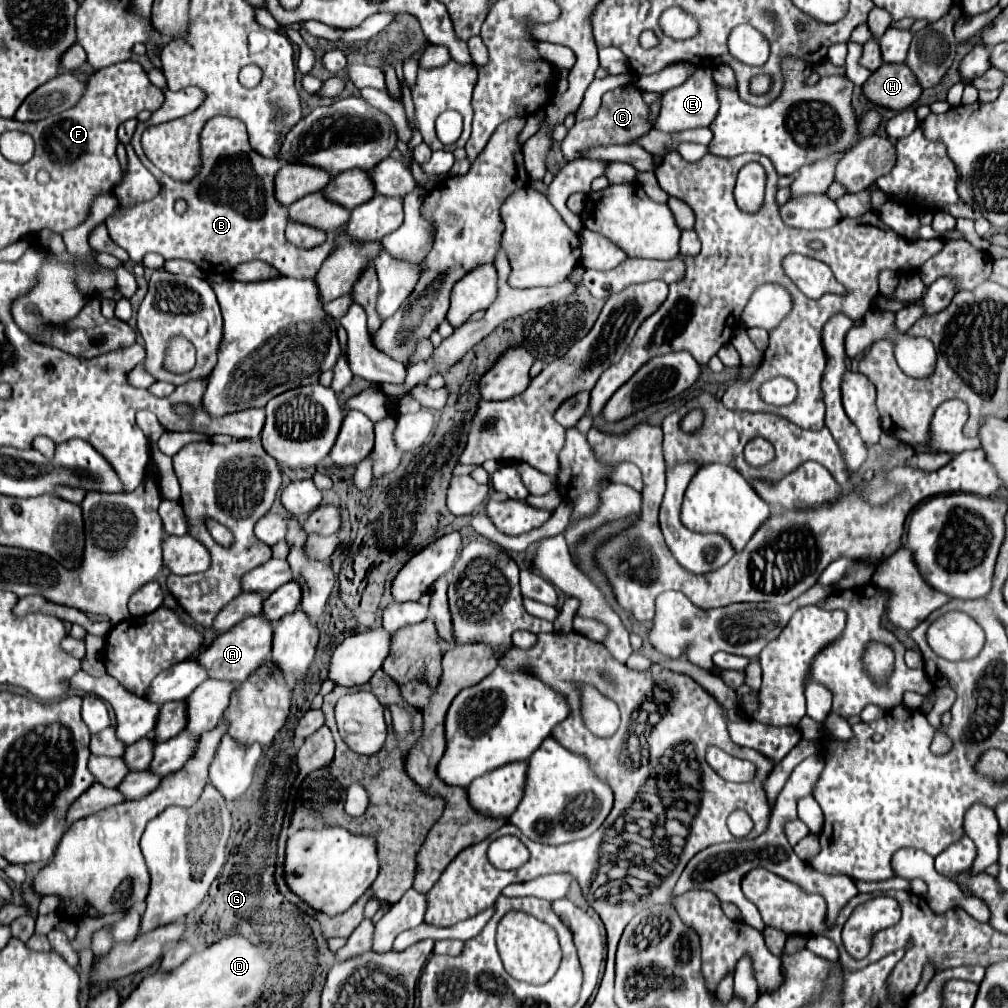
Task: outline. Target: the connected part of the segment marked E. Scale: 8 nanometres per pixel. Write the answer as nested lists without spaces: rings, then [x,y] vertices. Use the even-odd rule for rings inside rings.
[[[698,69],[694,77],[690,77],[686,83],[678,85],[676,89],[670,89],[662,97],[662,109],[654,123],[654,129],[664,133],[682,133],[686,129],[696,127],[708,127],[718,113],[718,99],[714,89],[714,79],[710,69]]]

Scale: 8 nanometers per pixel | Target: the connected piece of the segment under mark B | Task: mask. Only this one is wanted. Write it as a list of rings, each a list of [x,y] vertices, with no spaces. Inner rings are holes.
[[[186,87],[182,91],[166,91],[164,105],[152,113],[146,123],[138,123],[132,137],[132,147],[144,167],[158,179],[160,193],[144,203],[118,205],[106,219],[108,233],[116,245],[128,251],[134,263],[140,263],[146,253],[160,253],[164,259],[188,259],[194,261],[206,275],[230,275],[230,271],[244,261],[264,261],[278,273],[292,277],[316,275],[322,261],[332,251],[332,241],[326,241],[312,249],[300,249],[288,245],[284,227],[288,221],[288,207],[274,195],[274,179],[280,171],[276,159],[266,159],[248,143],[246,127],[234,117],[214,117],[200,133],[202,163],[196,177],[190,181],[176,181],[156,169],[148,157],[140,151],[140,137],[146,127],[185,116],[204,101],[204,91],[198,87]],[[178,199],[186,201],[186,211],[180,215],[174,211]]]

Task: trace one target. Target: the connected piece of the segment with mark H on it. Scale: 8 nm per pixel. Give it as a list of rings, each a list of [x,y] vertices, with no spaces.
[[[906,63],[882,65],[870,75],[862,89],[872,103],[896,111],[910,107],[922,93],[916,75],[912,75],[912,69],[908,69]]]

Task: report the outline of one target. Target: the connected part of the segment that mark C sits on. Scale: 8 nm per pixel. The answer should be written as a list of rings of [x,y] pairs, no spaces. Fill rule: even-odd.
[[[626,85],[614,91],[608,91],[602,97],[602,107],[598,109],[598,115],[592,119],[584,119],[584,121],[576,121],[564,141],[562,141],[562,153],[566,161],[576,159],[576,155],[592,145],[626,145],[630,141],[634,141],[636,137],[644,135],[646,131],[650,131],[650,123],[648,123],[648,105],[642,101],[640,97],[640,89],[636,85]]]

